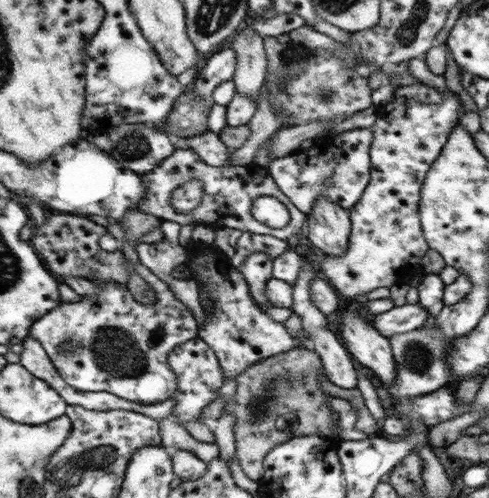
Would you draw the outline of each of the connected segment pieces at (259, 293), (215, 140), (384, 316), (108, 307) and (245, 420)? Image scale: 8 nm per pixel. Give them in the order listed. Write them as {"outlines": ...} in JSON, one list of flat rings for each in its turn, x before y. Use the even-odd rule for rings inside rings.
{"outlines":[[[266,252,250,254,238,267,252,290,253,298,262,306,271,306,265,295,265,286,273,276,273,258]],[[208,130,197,137,187,137,188,146,203,160,204,163,213,167,225,167,229,165,229,156,232,152,228,146,224,145,219,134]],[[406,303,403,306,395,306,388,312,376,314,371,323,381,336,390,338,390,336,420,329,426,319,427,310,423,309,420,303]],[[140,261,125,264,129,274,138,274,156,293,156,301,153,304,137,302,126,286,114,284,112,281,104,281,96,277,90,277,89,281,97,284,99,291,94,296,81,296,78,302,61,304,44,315,30,328,29,336,38,340,47,356,53,363,58,375,66,381,66,384,82,392,110,392,130,402,142,402,142,404,158,404,174,396,176,392,177,376,174,375,168,365,168,352,174,347,184,344,198,336,198,322,194,315,183,303,174,297,166,281,162,280],[66,343,72,343,74,350,64,351]],[[298,347,294,348,294,350,280,352,280,354,276,356,270,356,270,358,266,358,260,363,254,364,253,367,247,369,244,375,240,375,237,377,237,379,235,380,237,382,236,393,234,394,234,396,232,396,232,398,230,398,230,400,228,400,228,402,226,402,223,414,232,414,235,416,235,456,238,458,239,464,242,470,244,470,246,477,248,477,252,481,257,482,262,479,265,476,264,458,266,454,268,454,270,450,272,450,277,444,286,442,291,438,306,435,318,435,324,437,325,439,330,439,334,442,337,442,337,439,335,439,335,437,331,433,331,430,333,428,333,421,332,419,330,419,330,415,337,412,333,411,328,404,330,399,336,397,332,397,329,394,326,394,319,387,320,378,321,376,324,376,324,374,324,365,322,365,322,359,320,359,320,356,318,356,318,354,310,347,308,349,300,349]]]}

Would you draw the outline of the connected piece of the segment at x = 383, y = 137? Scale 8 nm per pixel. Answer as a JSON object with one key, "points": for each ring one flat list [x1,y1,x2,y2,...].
{"points":[[421,82,401,86,393,92,390,102,378,107,376,122,371,126,374,140,369,148,370,180,361,199,349,209,351,233,347,251,342,256,322,254,318,260,321,276,342,296,364,296,376,288,390,288,394,284,409,284,416,276,424,276,420,260,430,250,421,229,418,209,420,191,430,165,440,156,452,129,459,124,461,102,453,91,437,90]]}

